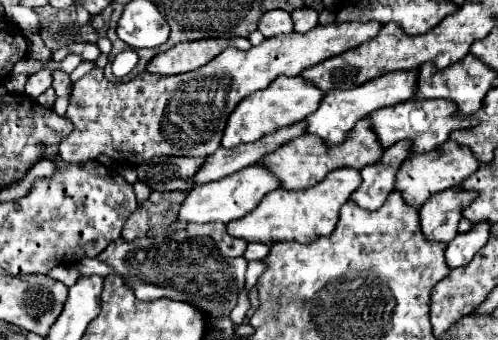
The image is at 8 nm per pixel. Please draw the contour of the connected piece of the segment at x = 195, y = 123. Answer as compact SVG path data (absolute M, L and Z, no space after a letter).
M380 23L318 25L308 33L288 33L288 35L276 35L276 37L264 39L258 47L252 47L248 51L224 49L220 55L216 55L216 59L212 59L210 63L206 63L204 67L196 71L188 71L188 75L160 77L160 75L142 71L128 83L112 83L104 77L100 67L94 67L88 75L72 83L70 105L68 105L66 117L74 123L74 131L60 143L58 155L66 163L82 163L82 161L96 159L98 155L108 155L116 161L130 163L130 165L144 163L154 155L194 155L194 157L212 155L212 151L220 147L220 139L222 139L222 131L226 127L228 115L244 97L268 87L268 83L278 75L296 77L306 67L312 67L328 57L354 49L366 39L370 39L372 35L376 35L378 31L380 31Z

